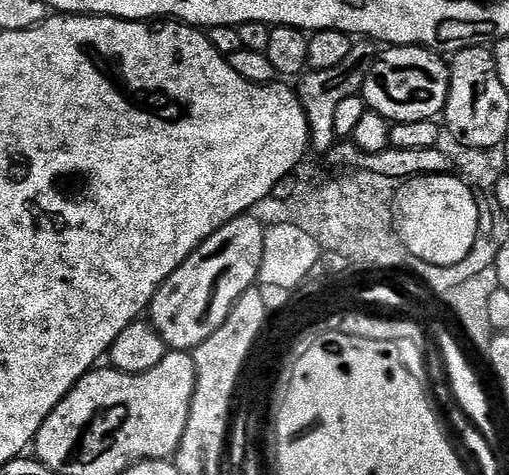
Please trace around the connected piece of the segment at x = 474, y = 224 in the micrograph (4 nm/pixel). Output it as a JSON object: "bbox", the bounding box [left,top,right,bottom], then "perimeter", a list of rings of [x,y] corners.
{"bbox":[391,174,481,268],"perimeter":[[[420,174],[402,181],[395,189],[395,198],[391,205],[391,223],[396,236],[401,238],[411,257],[416,256],[423,262],[445,268],[464,261],[474,248],[474,243],[481,239],[481,204],[475,201],[474,195],[476,196],[476,193],[471,184],[455,174]]]}

